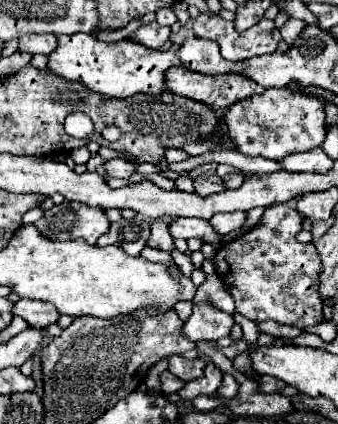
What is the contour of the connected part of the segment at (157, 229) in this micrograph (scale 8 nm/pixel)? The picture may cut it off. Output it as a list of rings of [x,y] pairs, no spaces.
[[[156,219],[152,223],[152,233],[150,233],[150,239],[146,243],[148,247],[154,247],[154,249],[162,249],[162,251],[168,251],[172,253],[176,247],[174,247],[174,239],[168,231],[168,223],[162,221],[162,219]]]

